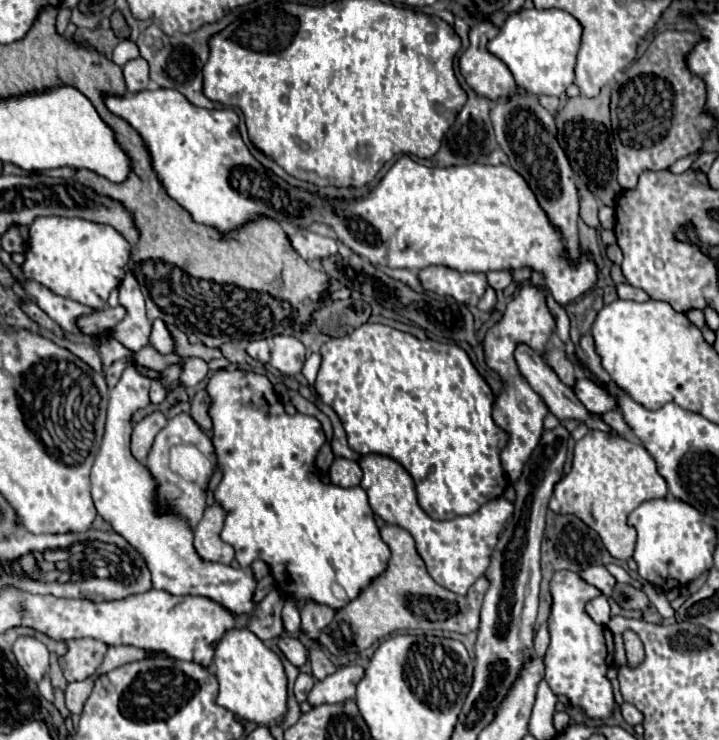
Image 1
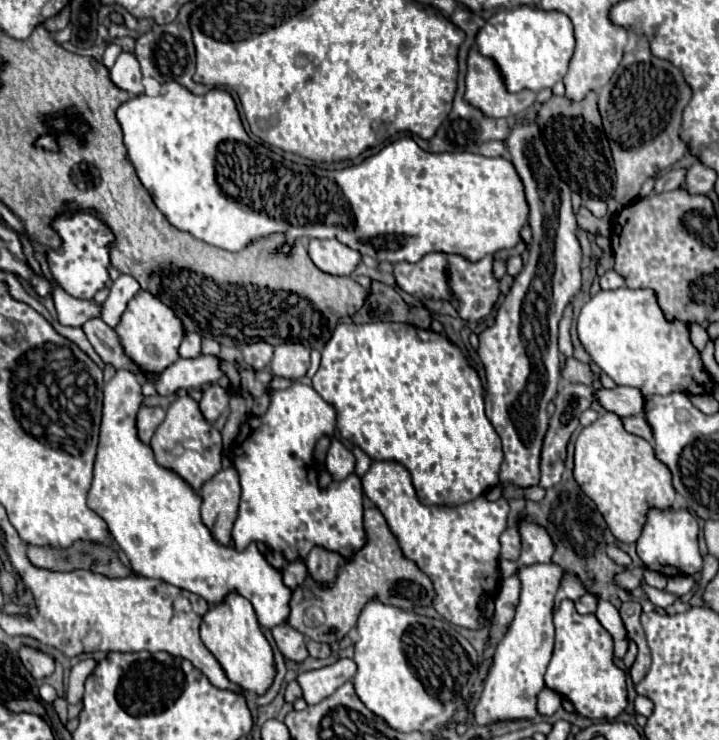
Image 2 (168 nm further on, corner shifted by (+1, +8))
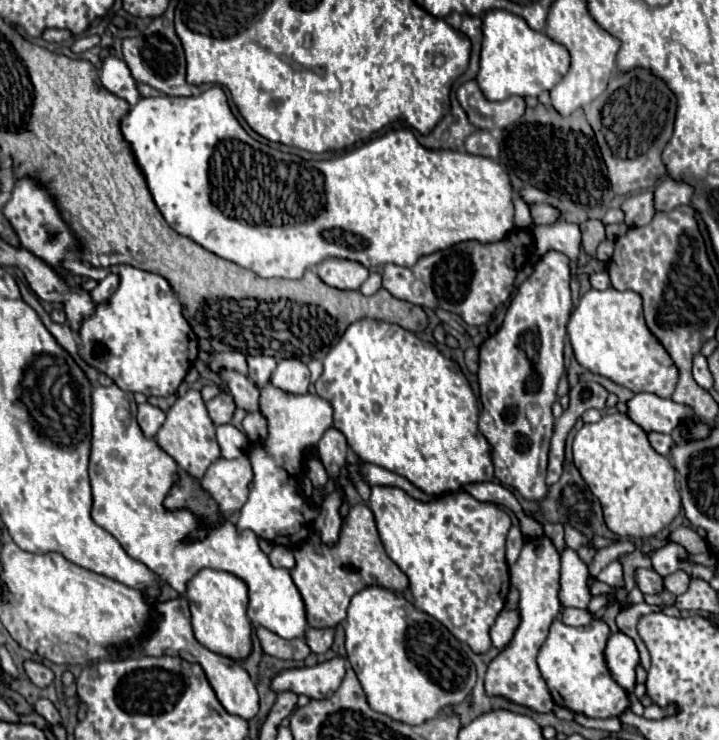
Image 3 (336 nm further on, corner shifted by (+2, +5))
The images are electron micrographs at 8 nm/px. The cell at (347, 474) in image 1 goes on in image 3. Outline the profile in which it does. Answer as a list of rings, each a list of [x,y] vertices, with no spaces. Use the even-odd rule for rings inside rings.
[[[336,428],[326,430],[326,434],[322,436],[322,440],[318,442],[318,454],[320,460],[328,472],[328,476],[332,480],[338,480],[338,474],[342,472],[342,468],[346,466],[346,438],[342,432],[338,432]]]

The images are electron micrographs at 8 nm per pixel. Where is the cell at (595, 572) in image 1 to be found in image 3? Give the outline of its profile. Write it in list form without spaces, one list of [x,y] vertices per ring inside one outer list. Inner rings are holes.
[[[636,568],[634,580],[636,580],[636,586],[640,588],[642,594],[656,594],[658,590],[662,590],[662,576],[658,576],[654,570]]]

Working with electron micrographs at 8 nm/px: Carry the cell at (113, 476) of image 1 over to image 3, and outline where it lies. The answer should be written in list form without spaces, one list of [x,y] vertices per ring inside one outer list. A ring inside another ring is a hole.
[[[116,384],[112,386],[98,386],[92,392],[92,452],[90,452],[90,484],[92,484],[92,520],[108,530],[120,546],[138,562],[146,564],[154,574],[158,574],[160,580],[168,582],[178,594],[186,594],[190,578],[198,574],[204,568],[212,570],[224,570],[248,586],[248,618],[256,626],[264,626],[270,632],[282,636],[282,638],[304,638],[306,630],[306,612],[302,596],[296,588],[296,584],[290,580],[290,572],[284,568],[272,568],[268,556],[258,548],[258,536],[250,530],[244,530],[242,534],[236,532],[234,524],[228,520],[222,520],[220,524],[206,526],[208,534],[202,540],[192,538],[192,532],[202,528],[206,522],[198,518],[192,510],[166,510],[164,498],[174,488],[174,482],[182,476],[178,464],[174,458],[170,458],[154,440],[148,440],[140,426],[136,424],[134,414],[134,400],[128,392],[120,390]]]

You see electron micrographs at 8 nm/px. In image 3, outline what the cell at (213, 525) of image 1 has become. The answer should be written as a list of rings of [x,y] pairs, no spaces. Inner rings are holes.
[[[240,456],[236,460],[220,458],[214,462],[200,480],[200,486],[210,494],[210,498],[218,502],[218,510],[222,510],[224,516],[232,516],[244,506],[250,482],[250,462],[246,456]]]

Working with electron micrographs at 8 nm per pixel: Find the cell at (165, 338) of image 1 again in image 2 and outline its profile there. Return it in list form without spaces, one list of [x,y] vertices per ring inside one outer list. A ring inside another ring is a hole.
[[[141,289],[129,303],[125,313],[121,315],[121,321],[115,327],[115,333],[121,341],[123,353],[129,357],[129,361],[139,369],[143,375],[157,375],[169,365],[173,365],[179,359],[179,345],[185,337],[185,329],[181,319],[167,307],[159,297],[153,293]]]

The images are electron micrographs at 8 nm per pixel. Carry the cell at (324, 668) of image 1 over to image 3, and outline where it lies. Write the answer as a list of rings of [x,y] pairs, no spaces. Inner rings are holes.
[[[308,628],[304,640],[306,640],[306,644],[310,646],[310,650],[312,650],[314,654],[324,654],[324,652],[332,646],[334,630],[332,630],[332,628],[326,628],[326,630],[314,630],[314,628]]]

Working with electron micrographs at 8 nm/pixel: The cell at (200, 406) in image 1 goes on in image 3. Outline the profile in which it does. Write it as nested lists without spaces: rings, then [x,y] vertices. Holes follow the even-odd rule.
[[[218,394],[206,404],[206,408],[208,408],[208,414],[210,414],[212,422],[218,426],[218,424],[228,424],[230,422],[236,404],[234,404],[230,394]]]

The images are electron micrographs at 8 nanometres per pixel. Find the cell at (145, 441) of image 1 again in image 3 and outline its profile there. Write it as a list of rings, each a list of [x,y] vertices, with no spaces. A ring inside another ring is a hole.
[[[148,402],[138,406],[138,424],[140,424],[146,438],[156,436],[156,432],[164,424],[164,418],[166,418],[166,414],[160,408],[156,408],[156,406],[148,404]]]

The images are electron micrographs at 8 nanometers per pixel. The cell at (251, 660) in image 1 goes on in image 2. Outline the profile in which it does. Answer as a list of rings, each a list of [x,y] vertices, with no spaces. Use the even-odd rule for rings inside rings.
[[[229,593],[219,605],[209,607],[209,611],[203,615],[201,621],[201,641],[221,663],[227,677],[233,683],[241,685],[245,691],[263,695],[273,683],[275,661],[273,661],[271,645],[267,643],[265,635],[259,629],[251,603],[243,595]]]

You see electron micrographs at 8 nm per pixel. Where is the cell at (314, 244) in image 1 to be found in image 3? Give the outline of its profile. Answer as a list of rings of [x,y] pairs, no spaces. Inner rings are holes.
[[[326,258],[314,270],[328,286],[340,290],[358,290],[368,278],[368,268],[346,258]]]

